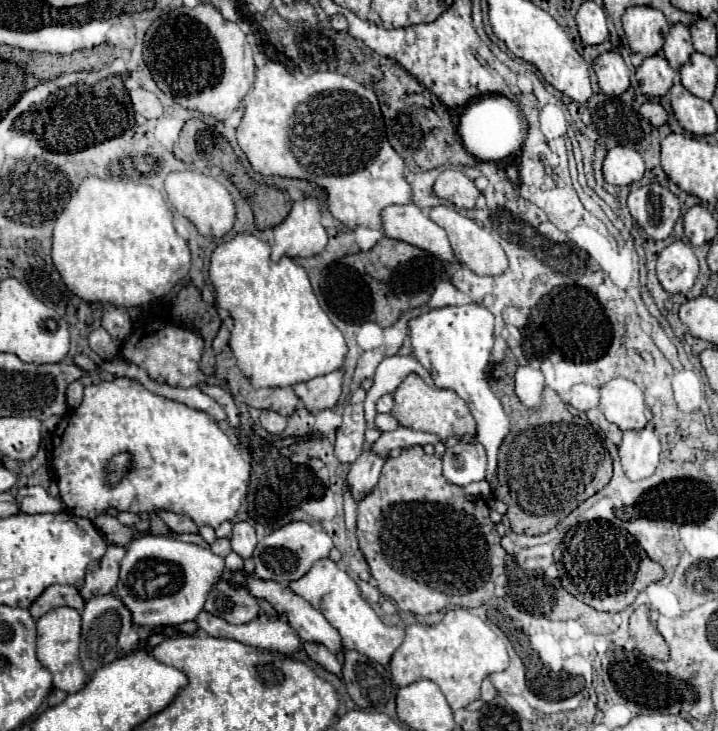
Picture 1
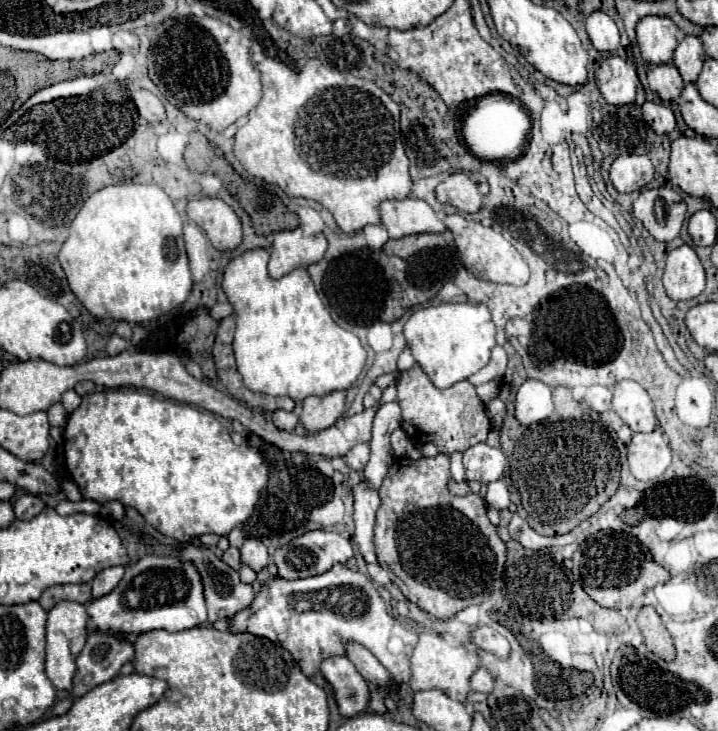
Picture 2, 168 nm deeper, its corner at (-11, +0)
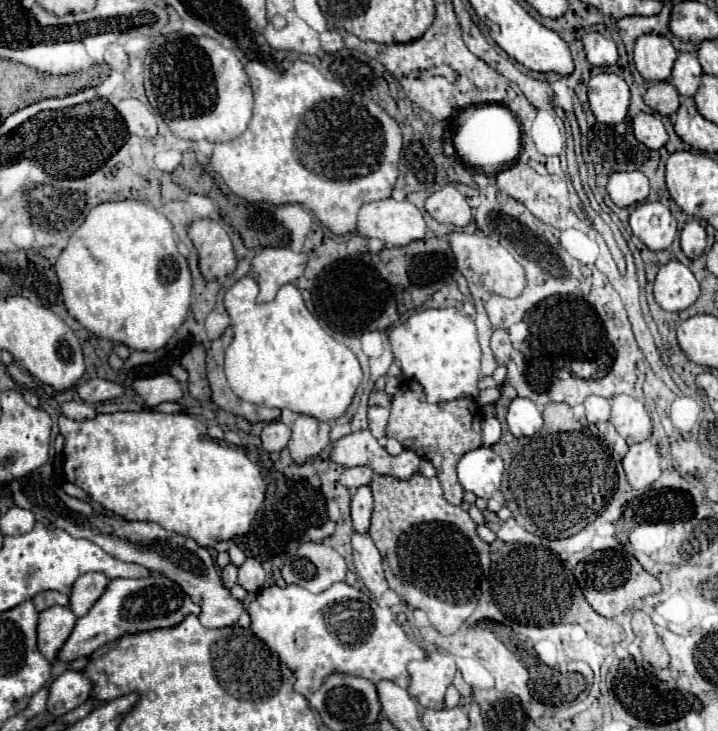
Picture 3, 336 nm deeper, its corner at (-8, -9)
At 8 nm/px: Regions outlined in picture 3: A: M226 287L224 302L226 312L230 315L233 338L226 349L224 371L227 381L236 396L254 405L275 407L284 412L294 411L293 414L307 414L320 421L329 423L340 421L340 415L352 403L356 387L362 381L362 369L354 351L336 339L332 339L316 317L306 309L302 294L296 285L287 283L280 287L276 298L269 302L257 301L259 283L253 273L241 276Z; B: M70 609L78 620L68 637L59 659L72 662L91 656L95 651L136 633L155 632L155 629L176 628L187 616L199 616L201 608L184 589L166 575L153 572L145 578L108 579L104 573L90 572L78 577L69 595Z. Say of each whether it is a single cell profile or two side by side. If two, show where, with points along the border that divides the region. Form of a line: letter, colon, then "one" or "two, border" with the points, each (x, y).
A: one
B: two, border (111, 579), (102, 594), (78, 618)

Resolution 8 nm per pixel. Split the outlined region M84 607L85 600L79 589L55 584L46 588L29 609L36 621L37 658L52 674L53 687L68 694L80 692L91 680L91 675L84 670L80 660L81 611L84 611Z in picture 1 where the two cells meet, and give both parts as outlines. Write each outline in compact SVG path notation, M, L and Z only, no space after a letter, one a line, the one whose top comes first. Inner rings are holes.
M55 584L50 586L34 600L29 611L32 618L37 621L54 608L61 607L84 611L85 600L82 598L79 589L69 585Z
M54 608L36 621L37 658L53 677L53 687L74 694L84 689L91 675L84 670L80 660L81 611L74 608Z

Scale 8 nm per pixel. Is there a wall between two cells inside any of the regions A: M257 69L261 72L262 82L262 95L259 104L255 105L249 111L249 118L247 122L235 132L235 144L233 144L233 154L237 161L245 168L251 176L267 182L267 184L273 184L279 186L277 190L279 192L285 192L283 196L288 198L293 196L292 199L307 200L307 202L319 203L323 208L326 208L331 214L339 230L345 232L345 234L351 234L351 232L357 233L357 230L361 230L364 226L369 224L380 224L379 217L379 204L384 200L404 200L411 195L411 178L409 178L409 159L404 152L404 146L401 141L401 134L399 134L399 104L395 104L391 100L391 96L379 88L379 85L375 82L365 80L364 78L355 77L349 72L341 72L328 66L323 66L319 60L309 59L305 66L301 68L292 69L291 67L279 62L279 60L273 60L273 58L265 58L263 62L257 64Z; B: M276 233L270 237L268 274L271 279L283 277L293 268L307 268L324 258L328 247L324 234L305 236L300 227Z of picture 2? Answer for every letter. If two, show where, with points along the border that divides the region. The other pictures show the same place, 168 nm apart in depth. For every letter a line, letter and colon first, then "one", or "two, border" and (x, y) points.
A: one
B: one

